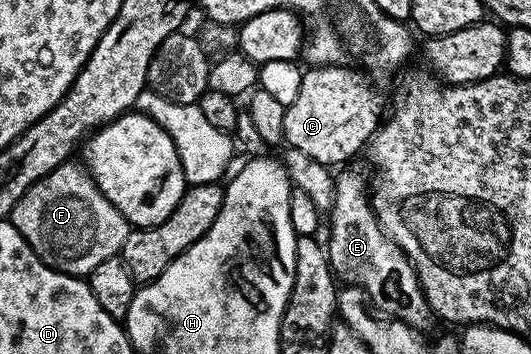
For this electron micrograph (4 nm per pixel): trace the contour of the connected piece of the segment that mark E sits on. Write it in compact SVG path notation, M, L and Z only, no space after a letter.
M356 173L339 174L336 177L334 203L330 210L332 222L328 225L328 263L333 274L341 282L364 290L364 296L381 314L395 317L412 329L424 331L434 314L408 256L384 234L376 221L376 212L370 204L366 181Z

